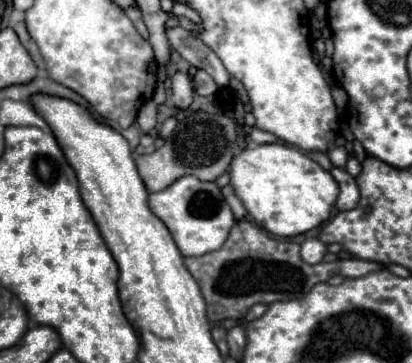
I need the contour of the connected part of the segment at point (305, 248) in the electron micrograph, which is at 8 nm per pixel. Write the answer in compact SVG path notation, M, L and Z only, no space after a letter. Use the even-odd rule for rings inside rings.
M306 239L300 247L300 255L306 263L320 263L326 253L326 245L320 243L320 239Z

